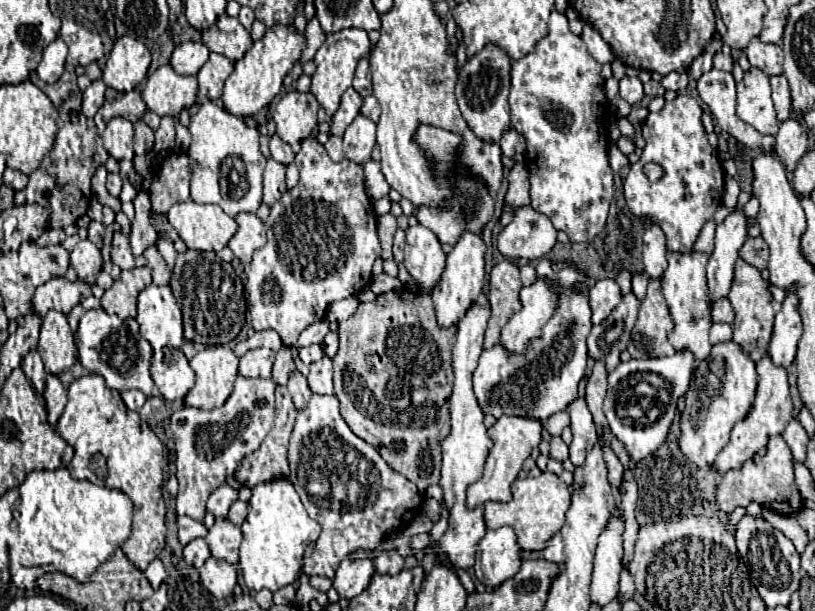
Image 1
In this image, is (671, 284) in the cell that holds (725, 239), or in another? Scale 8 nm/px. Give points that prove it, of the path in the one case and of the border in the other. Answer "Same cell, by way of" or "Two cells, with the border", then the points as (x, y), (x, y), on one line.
Two cells, with the border (709, 256), (708, 264), (706, 267), (706, 273), (709, 289), (708, 301), (711, 304)

